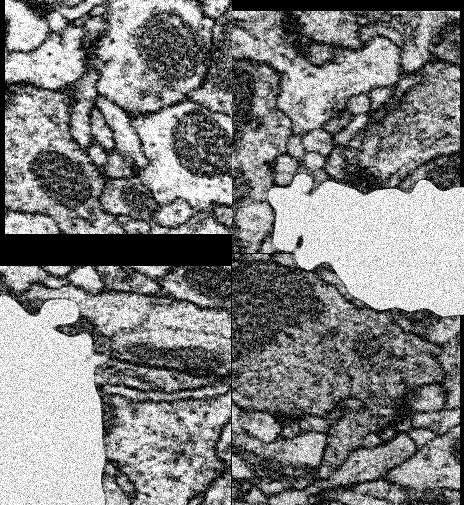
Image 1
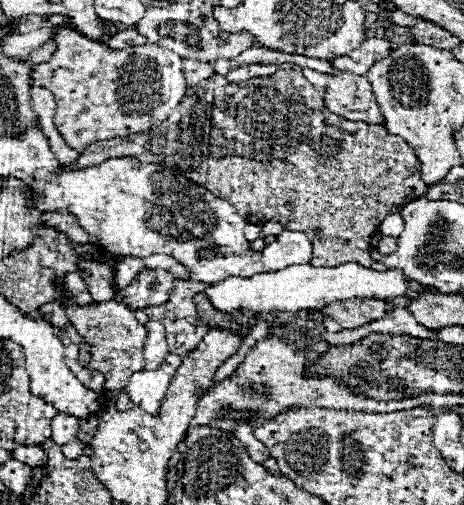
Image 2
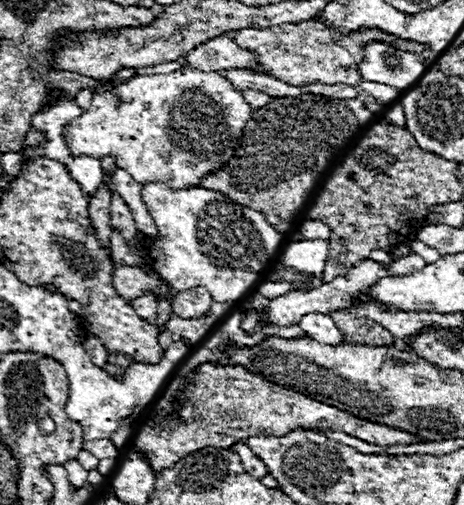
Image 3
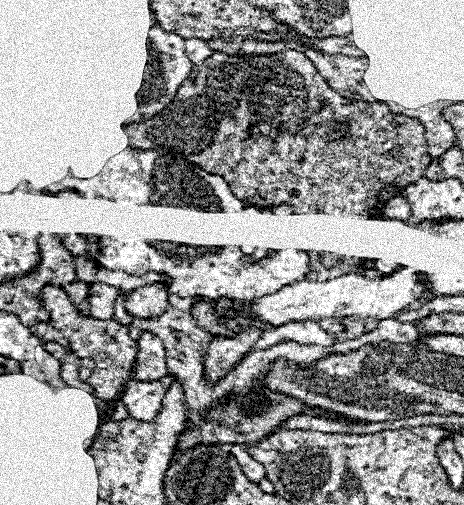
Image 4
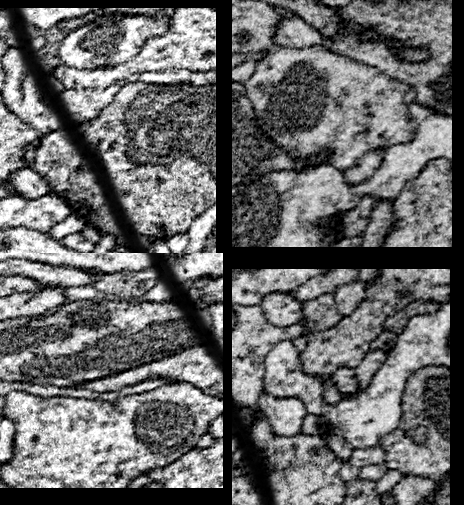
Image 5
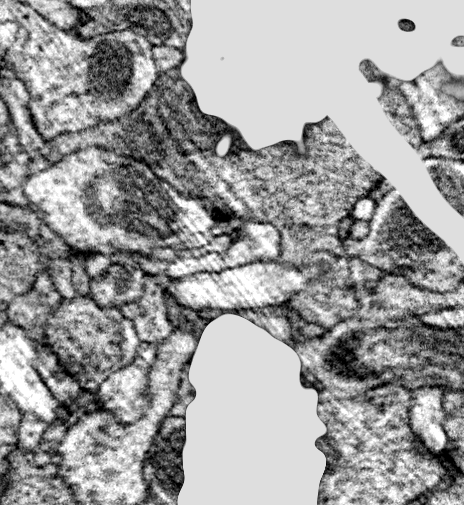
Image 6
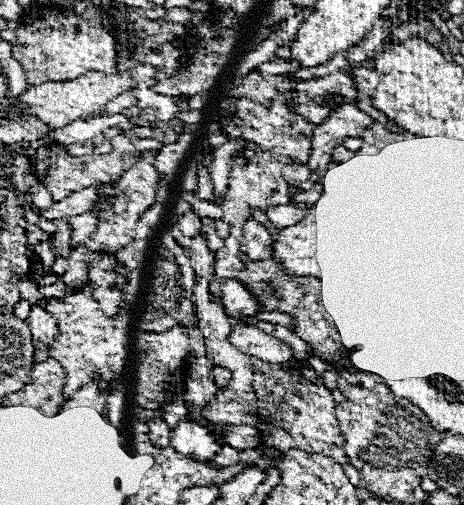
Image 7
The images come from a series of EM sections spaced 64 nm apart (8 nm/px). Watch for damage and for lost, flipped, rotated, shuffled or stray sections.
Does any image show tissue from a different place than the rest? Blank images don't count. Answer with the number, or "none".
7

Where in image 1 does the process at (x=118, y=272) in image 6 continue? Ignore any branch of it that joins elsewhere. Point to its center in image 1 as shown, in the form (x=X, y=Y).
(x=180, y=211)

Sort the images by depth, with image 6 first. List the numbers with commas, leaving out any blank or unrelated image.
6, 2, 4, 5, 3, 1

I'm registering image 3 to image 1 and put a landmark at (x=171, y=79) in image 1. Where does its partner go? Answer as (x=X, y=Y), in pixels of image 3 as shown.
(x=199, y=167)

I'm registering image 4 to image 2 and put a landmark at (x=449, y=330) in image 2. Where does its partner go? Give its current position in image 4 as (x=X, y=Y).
(x=447, y=344)

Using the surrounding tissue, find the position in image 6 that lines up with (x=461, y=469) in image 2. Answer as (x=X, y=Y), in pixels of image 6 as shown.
(x=441, y=450)

